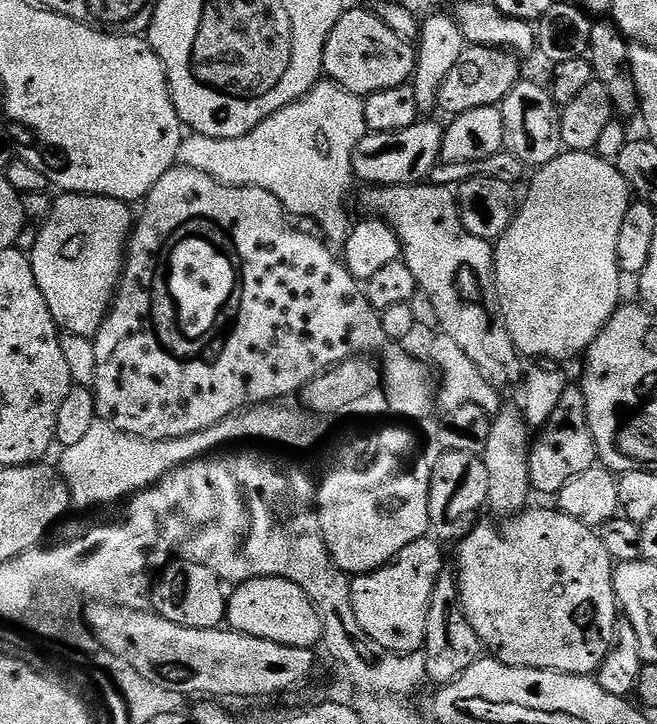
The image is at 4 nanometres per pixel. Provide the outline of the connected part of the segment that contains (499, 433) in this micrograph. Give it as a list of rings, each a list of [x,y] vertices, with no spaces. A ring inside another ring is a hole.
[[[505,407],[492,416],[490,426],[490,439],[486,441],[486,450],[482,453],[482,459],[486,466],[486,474],[490,478],[490,490],[488,491],[489,509],[500,515],[500,518],[515,516],[517,512],[523,512],[529,503],[528,492],[533,491],[530,478],[530,429],[524,421],[524,413],[519,407]]]

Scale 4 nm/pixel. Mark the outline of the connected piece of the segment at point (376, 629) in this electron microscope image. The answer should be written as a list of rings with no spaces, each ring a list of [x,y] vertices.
[[[435,539],[410,542],[395,560],[372,572],[357,575],[352,580],[352,605],[358,626],[391,652],[415,652],[423,649],[424,635],[434,586],[440,581],[444,556]]]

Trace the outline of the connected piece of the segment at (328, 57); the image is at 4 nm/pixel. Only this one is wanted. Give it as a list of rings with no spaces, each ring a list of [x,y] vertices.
[[[349,7],[344,15],[338,18],[334,30],[330,30],[328,41],[324,47],[324,72],[327,79],[340,84],[347,92],[361,98],[373,96],[378,90],[388,90],[394,86],[407,84],[416,70],[416,48],[404,40],[379,19],[375,11],[363,12],[360,8]]]

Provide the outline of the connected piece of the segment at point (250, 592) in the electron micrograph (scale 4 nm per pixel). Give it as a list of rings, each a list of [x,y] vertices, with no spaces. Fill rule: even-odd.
[[[259,576],[244,584],[237,584],[231,589],[227,601],[226,624],[231,631],[295,648],[315,649],[321,643],[318,610],[308,595],[286,578]]]

